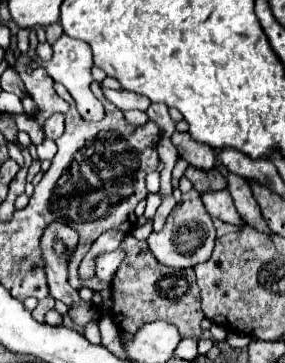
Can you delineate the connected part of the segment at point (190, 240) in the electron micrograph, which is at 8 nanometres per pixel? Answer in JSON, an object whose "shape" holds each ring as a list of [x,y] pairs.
{"shape":[[[192,188],[174,206],[174,210],[170,212],[170,216],[168,216],[168,220],[164,224],[164,230],[150,234],[148,244],[150,244],[150,250],[156,256],[156,260],[162,262],[164,266],[194,268],[196,264],[202,264],[202,262],[206,262],[212,256],[214,240],[216,240],[216,230],[214,230],[212,218],[206,212],[200,194]]]}

